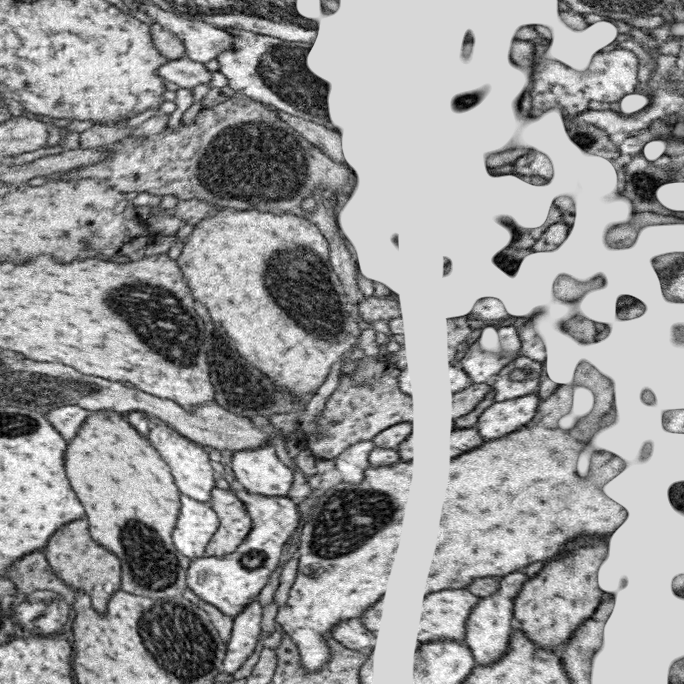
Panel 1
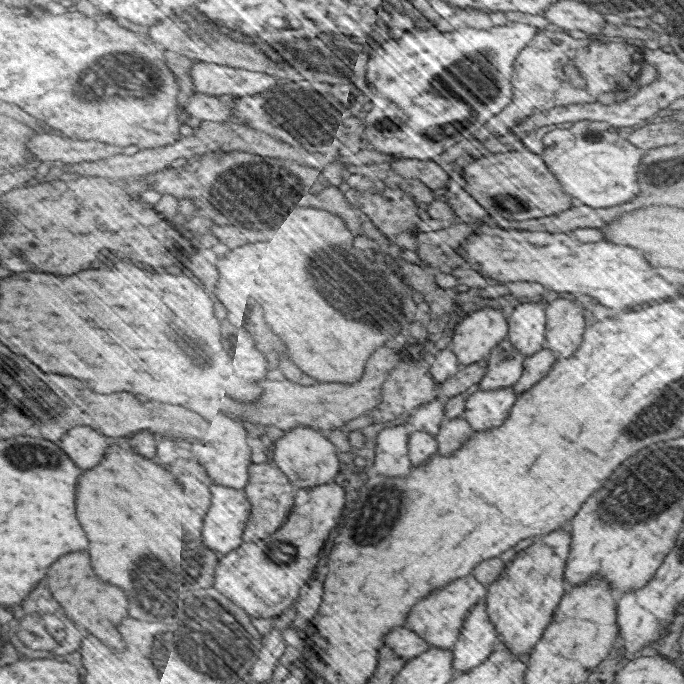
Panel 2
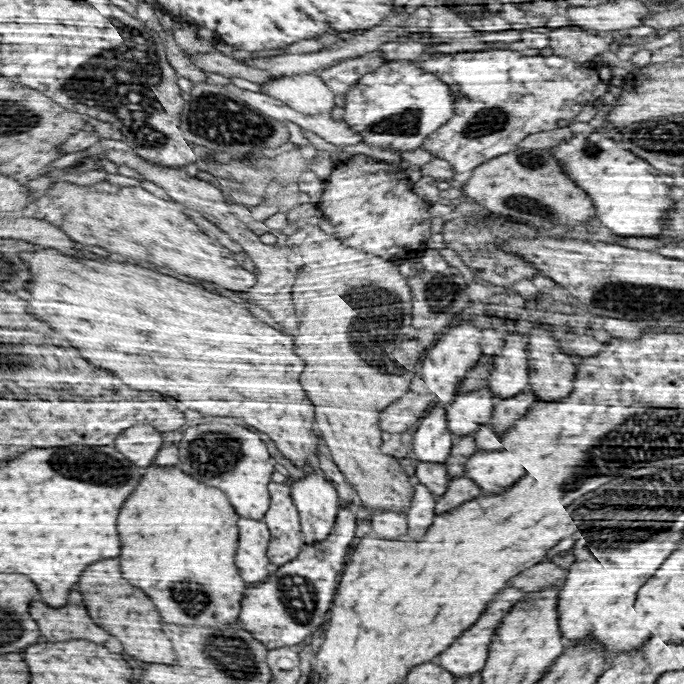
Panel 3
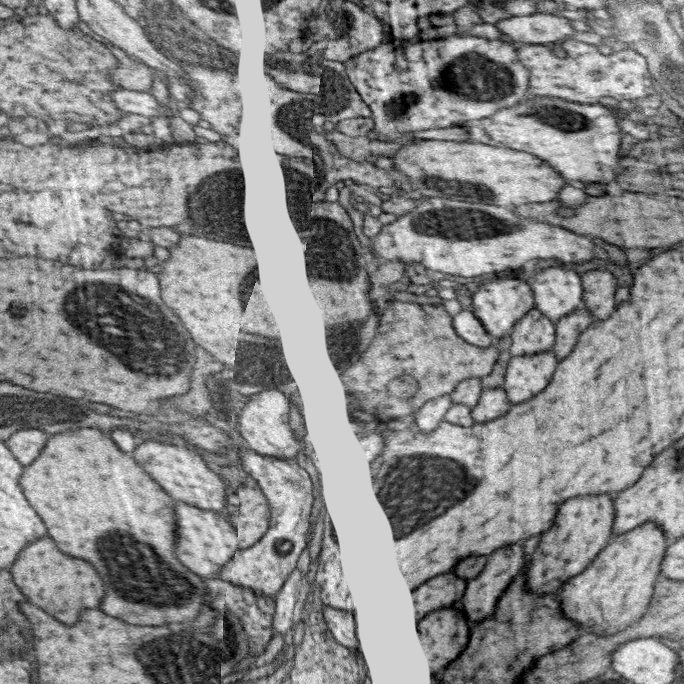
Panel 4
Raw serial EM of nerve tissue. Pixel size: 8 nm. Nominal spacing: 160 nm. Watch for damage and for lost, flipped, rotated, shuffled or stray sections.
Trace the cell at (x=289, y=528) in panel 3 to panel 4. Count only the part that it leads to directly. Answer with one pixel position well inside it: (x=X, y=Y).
(x=253, y=519)

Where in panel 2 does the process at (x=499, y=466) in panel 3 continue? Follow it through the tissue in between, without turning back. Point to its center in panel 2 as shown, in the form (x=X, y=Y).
(x=485, y=410)

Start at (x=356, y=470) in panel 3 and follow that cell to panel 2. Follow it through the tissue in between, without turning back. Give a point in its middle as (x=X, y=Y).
(x=299, y=263)

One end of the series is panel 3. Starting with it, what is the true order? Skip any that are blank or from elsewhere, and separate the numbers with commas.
3, 2, 1, 4

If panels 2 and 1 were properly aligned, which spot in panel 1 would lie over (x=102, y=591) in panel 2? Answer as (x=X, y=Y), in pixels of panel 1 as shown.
(x=101, y=570)

